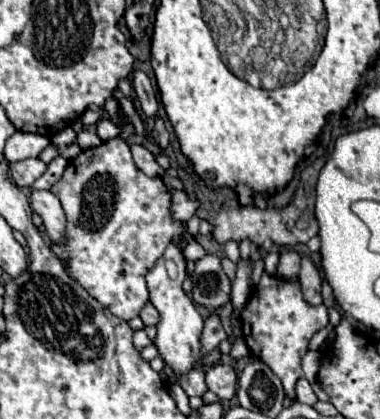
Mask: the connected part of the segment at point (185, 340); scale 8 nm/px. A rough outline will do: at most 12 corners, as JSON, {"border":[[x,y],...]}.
{"border":[[177,244],[147,272],[153,340],[177,378],[203,358],[203,318],[183,292]]}

